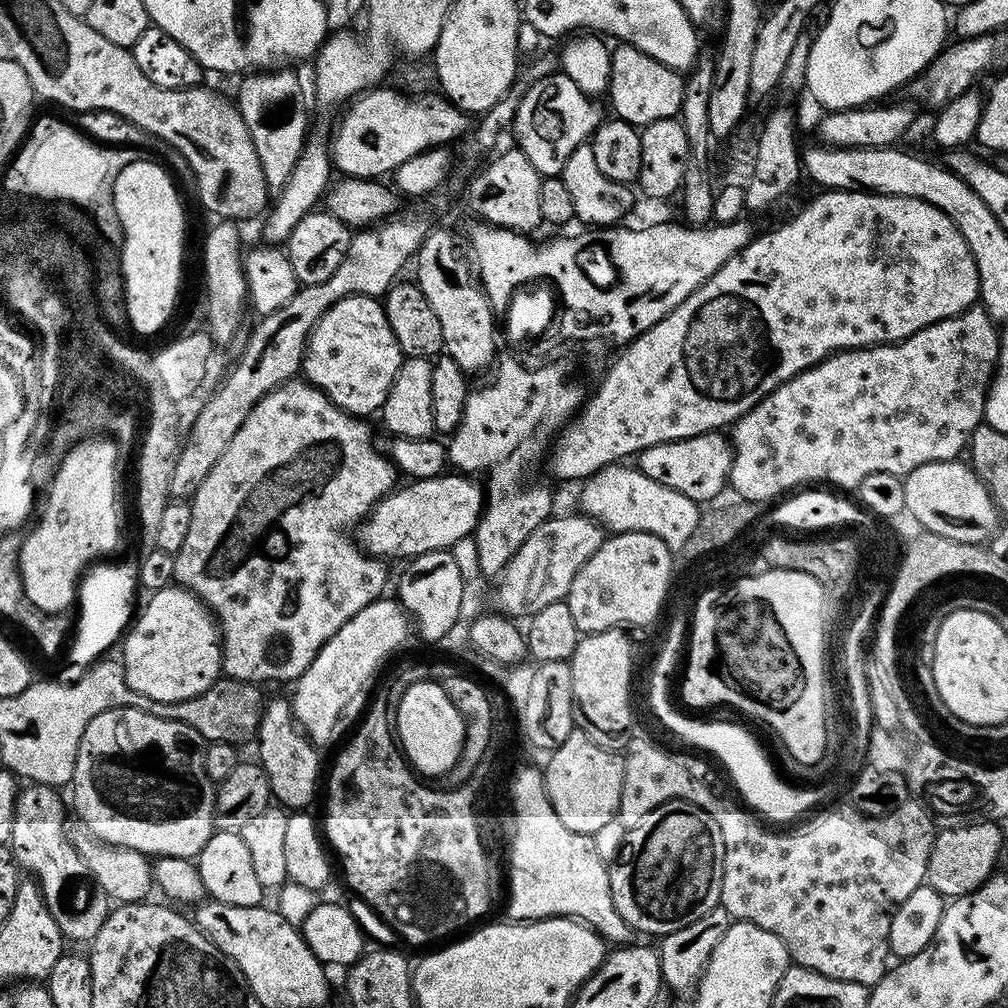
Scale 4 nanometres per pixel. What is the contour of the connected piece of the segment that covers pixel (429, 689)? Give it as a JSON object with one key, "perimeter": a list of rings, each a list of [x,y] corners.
{"perimeter":[[[430,679],[410,685],[402,694],[396,711],[396,730],[400,747],[417,773],[425,777],[440,776],[460,764],[460,751],[464,745],[464,720],[458,714],[454,702],[446,698],[443,683]]]}

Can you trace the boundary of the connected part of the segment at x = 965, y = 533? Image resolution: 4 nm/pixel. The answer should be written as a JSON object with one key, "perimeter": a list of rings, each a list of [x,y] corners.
{"perimeter":[[[959,459],[955,460],[935,460],[929,464],[923,464],[903,477],[904,482],[904,507],[922,522],[926,531],[936,532],[940,536],[951,540],[953,545],[960,544],[980,544],[991,541],[997,531],[998,513],[996,503],[992,501],[992,496],[988,492],[988,487],[983,480],[972,471],[967,463],[960,464]]]}

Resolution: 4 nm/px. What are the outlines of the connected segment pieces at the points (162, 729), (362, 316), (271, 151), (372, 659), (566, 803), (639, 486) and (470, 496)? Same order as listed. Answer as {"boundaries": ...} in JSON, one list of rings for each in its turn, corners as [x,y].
{"boundaries":[[[[111,708],[98,714],[98,718],[93,718],[90,726],[86,726],[86,734],[82,734],[82,742],[78,746],[78,758],[74,762],[74,774],[70,785],[72,804],[76,807],[81,822],[88,827],[85,828],[87,835],[95,836],[103,844],[114,844],[121,848],[142,852],[148,858],[173,856],[174,858],[192,860],[199,857],[202,846],[206,846],[206,842],[212,837],[216,828],[216,788],[204,769],[205,747],[204,737],[194,735],[190,726],[177,720],[158,718],[154,714],[142,714],[142,710],[134,710],[133,708]]],[[[351,296],[334,302],[326,314],[314,326],[304,351],[303,379],[318,390],[327,392],[329,400],[357,418],[368,418],[371,412],[379,413],[390,394],[390,386],[400,369],[402,353],[390,330],[390,322],[384,313],[383,303],[375,296]]],[[[287,68],[249,73],[238,88],[236,105],[250,130],[269,193],[278,194],[289,180],[308,137],[306,102],[299,78]]],[[[381,598],[358,610],[358,614],[354,614],[354,618],[350,618],[350,622],[346,622],[338,634],[334,634],[334,638],[324,643],[314,662],[310,662],[308,669],[295,681],[296,693],[290,696],[292,715],[313,744],[323,746],[334,743],[344,731],[347,733],[361,719],[374,681],[381,671],[380,663],[395,648],[407,642],[410,617],[399,599],[388,599]]],[[[573,730],[549,756],[548,768],[543,769],[544,784],[548,788],[548,797],[552,808],[562,818],[562,826],[570,826],[575,832],[595,834],[606,826],[617,815],[622,794],[622,778],[624,777],[624,762],[613,749],[605,748],[603,744],[596,743],[587,731]]],[[[624,466],[600,469],[581,487],[585,487],[580,492],[583,515],[591,516],[597,524],[613,533],[654,534],[662,538],[668,548],[682,550],[686,546],[686,538],[690,538],[690,534],[694,534],[698,526],[702,515],[701,505],[686,498],[686,494],[678,494],[678,490],[670,490],[670,486],[662,486],[662,482],[654,482],[654,478],[646,478],[639,467],[620,467]]],[[[441,474],[425,480],[413,479],[409,488],[397,487],[380,500],[375,508],[364,517],[358,528],[358,543],[369,556],[389,558],[393,556],[401,562],[414,556],[421,556],[427,552],[442,552],[455,549],[459,540],[464,540],[473,535],[476,523],[480,520],[480,513],[486,503],[486,492],[483,487],[475,484],[475,479],[464,474]]]]}

